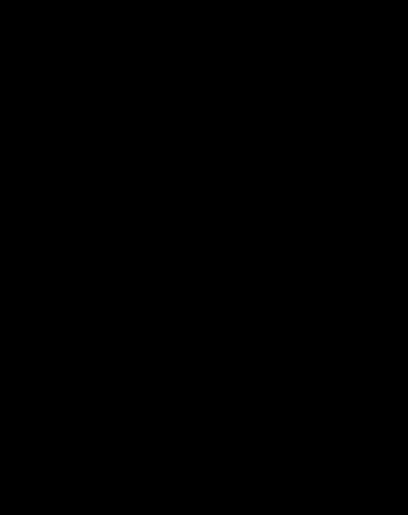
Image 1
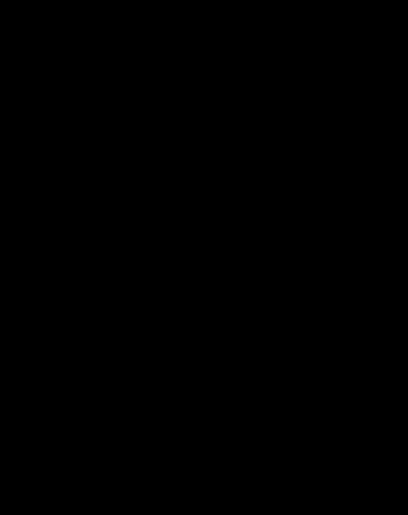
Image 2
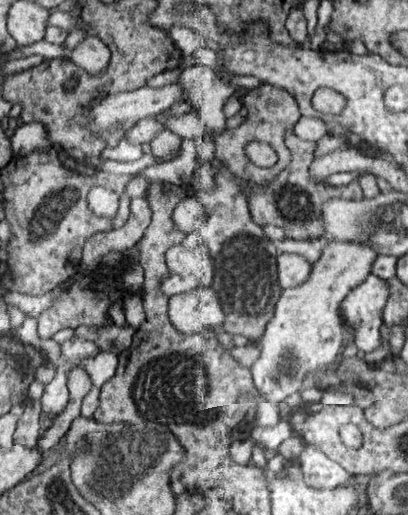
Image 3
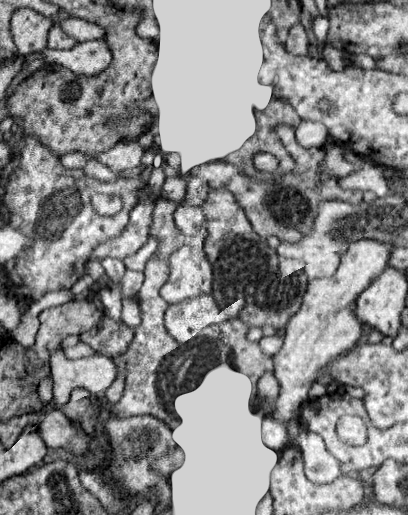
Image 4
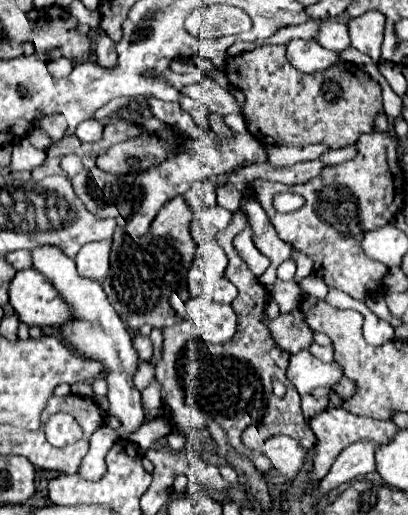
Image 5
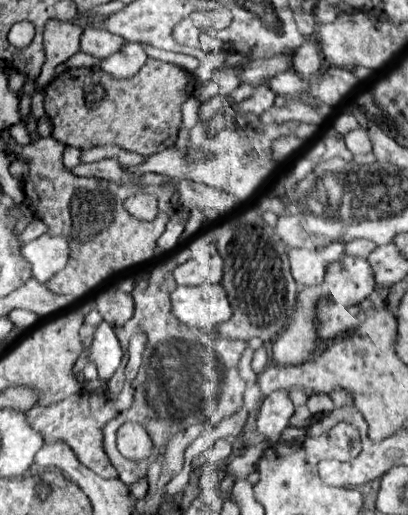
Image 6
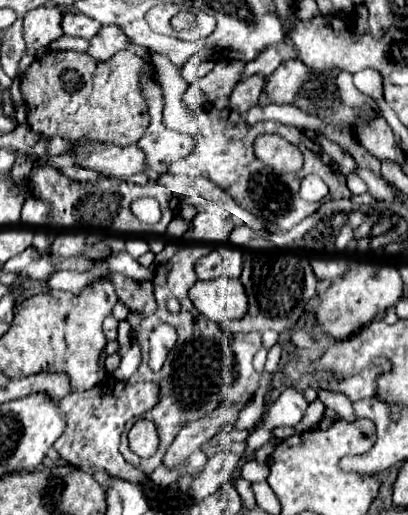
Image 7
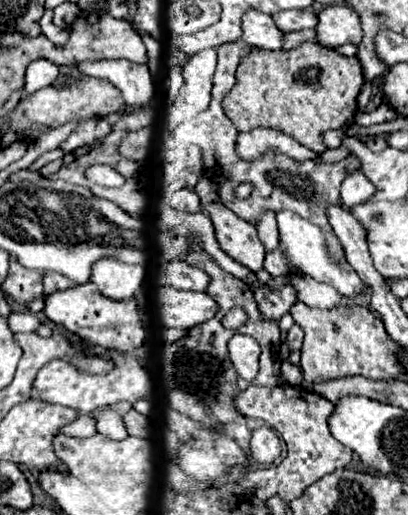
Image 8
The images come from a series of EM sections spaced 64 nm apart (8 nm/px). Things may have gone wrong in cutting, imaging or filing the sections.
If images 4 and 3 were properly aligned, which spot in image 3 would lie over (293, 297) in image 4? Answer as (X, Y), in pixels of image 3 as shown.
(270, 308)

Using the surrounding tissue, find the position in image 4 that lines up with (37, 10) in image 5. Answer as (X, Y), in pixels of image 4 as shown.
(363, 9)

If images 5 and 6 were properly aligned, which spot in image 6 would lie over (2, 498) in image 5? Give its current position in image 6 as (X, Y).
(403, 513)

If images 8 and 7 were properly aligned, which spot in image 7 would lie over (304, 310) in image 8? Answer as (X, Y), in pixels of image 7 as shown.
(101, 296)

